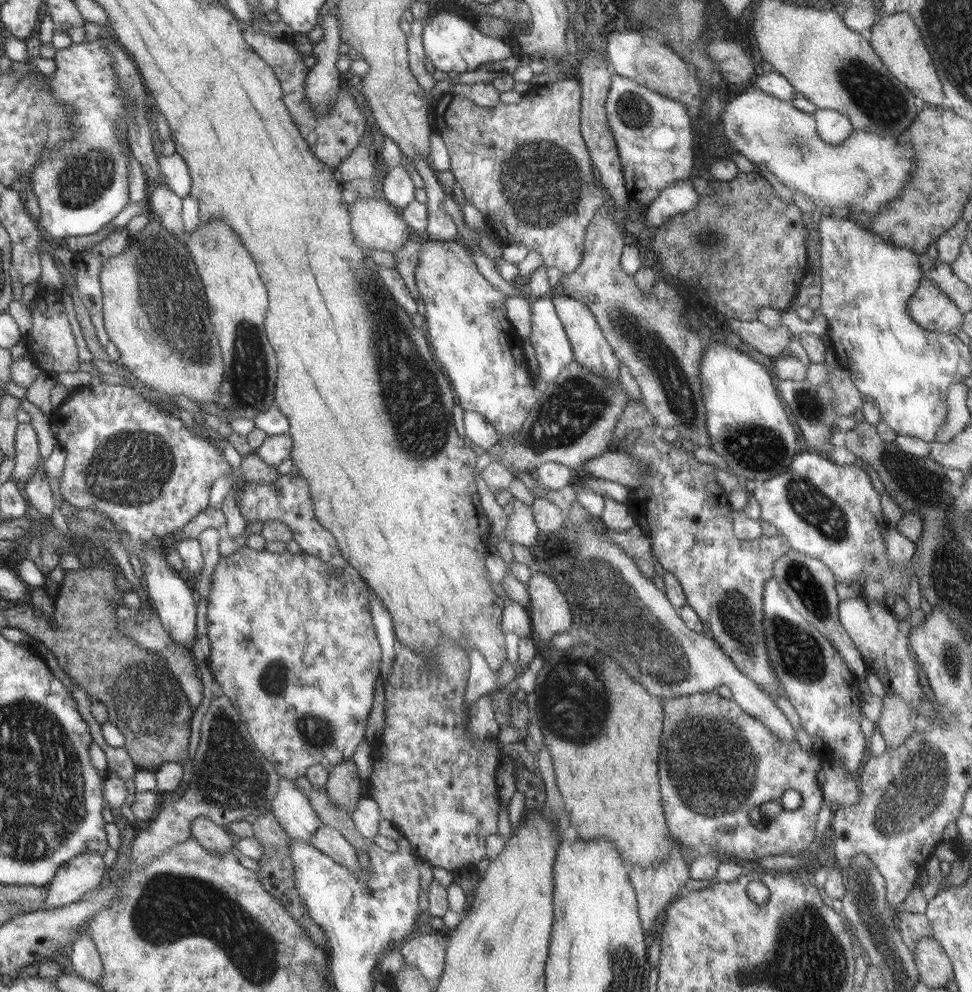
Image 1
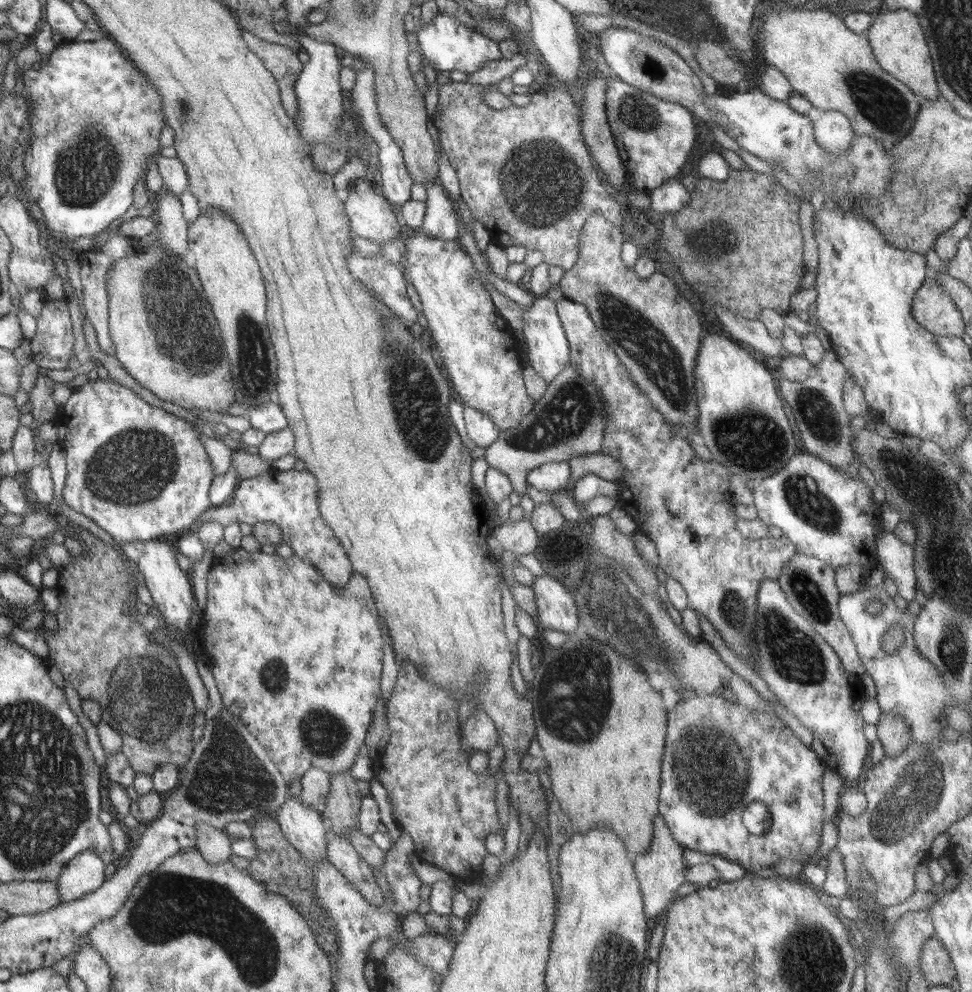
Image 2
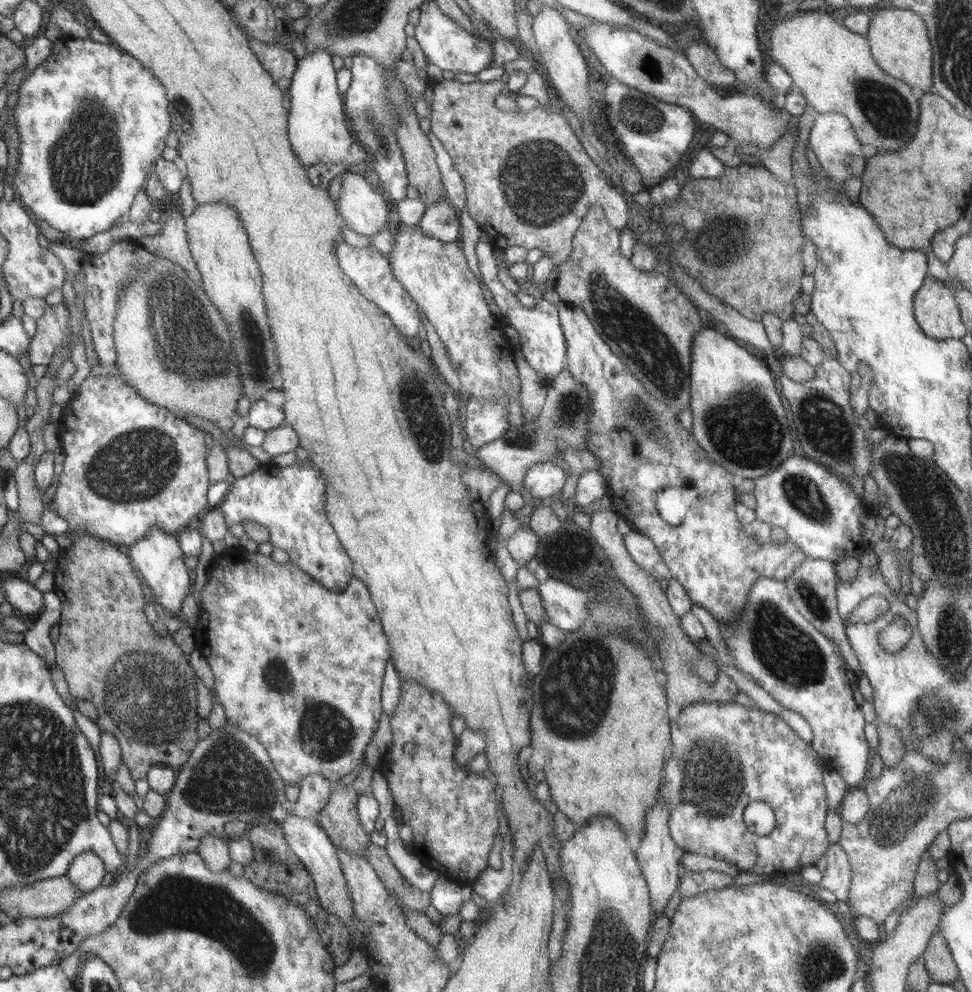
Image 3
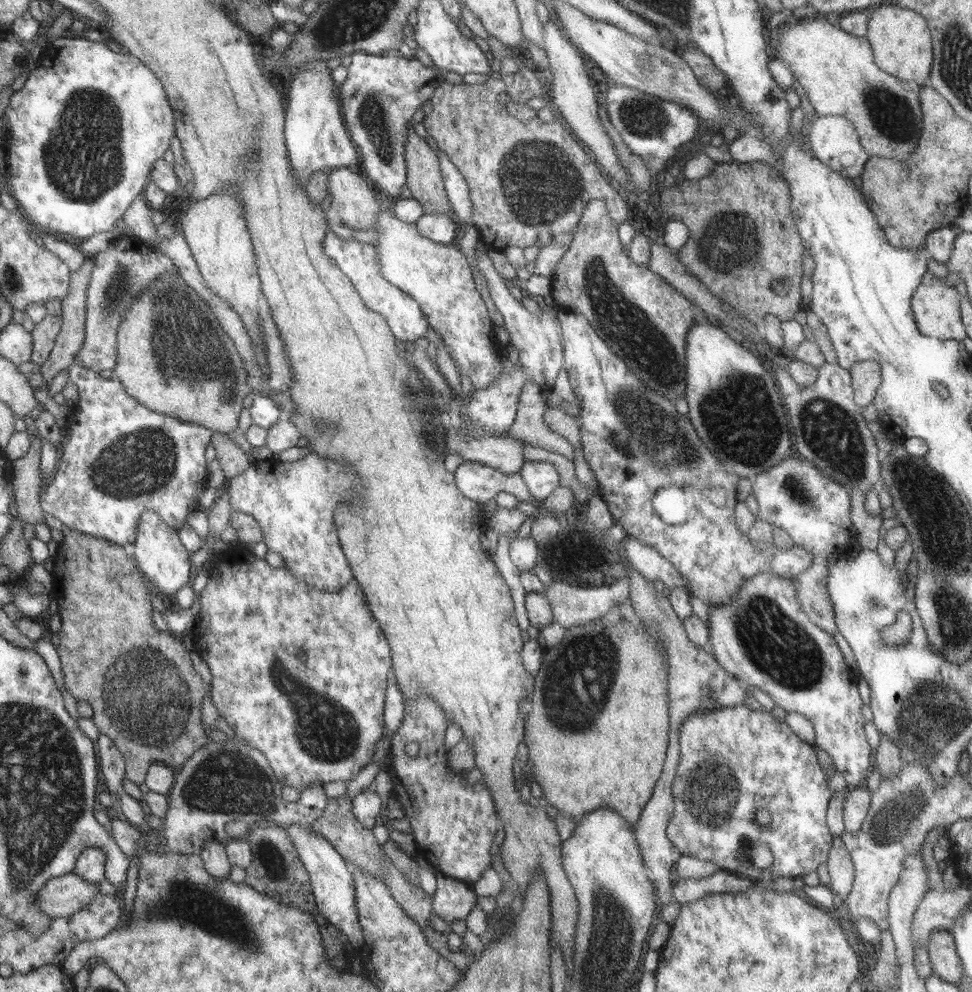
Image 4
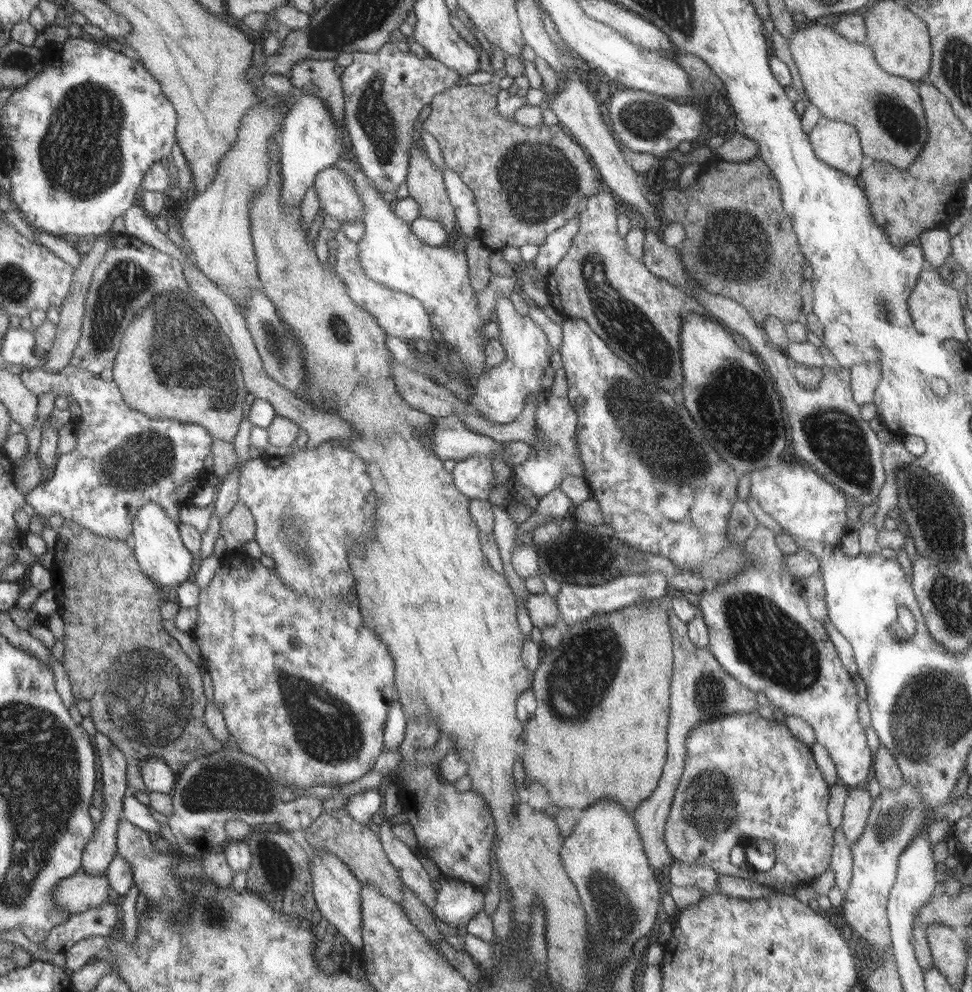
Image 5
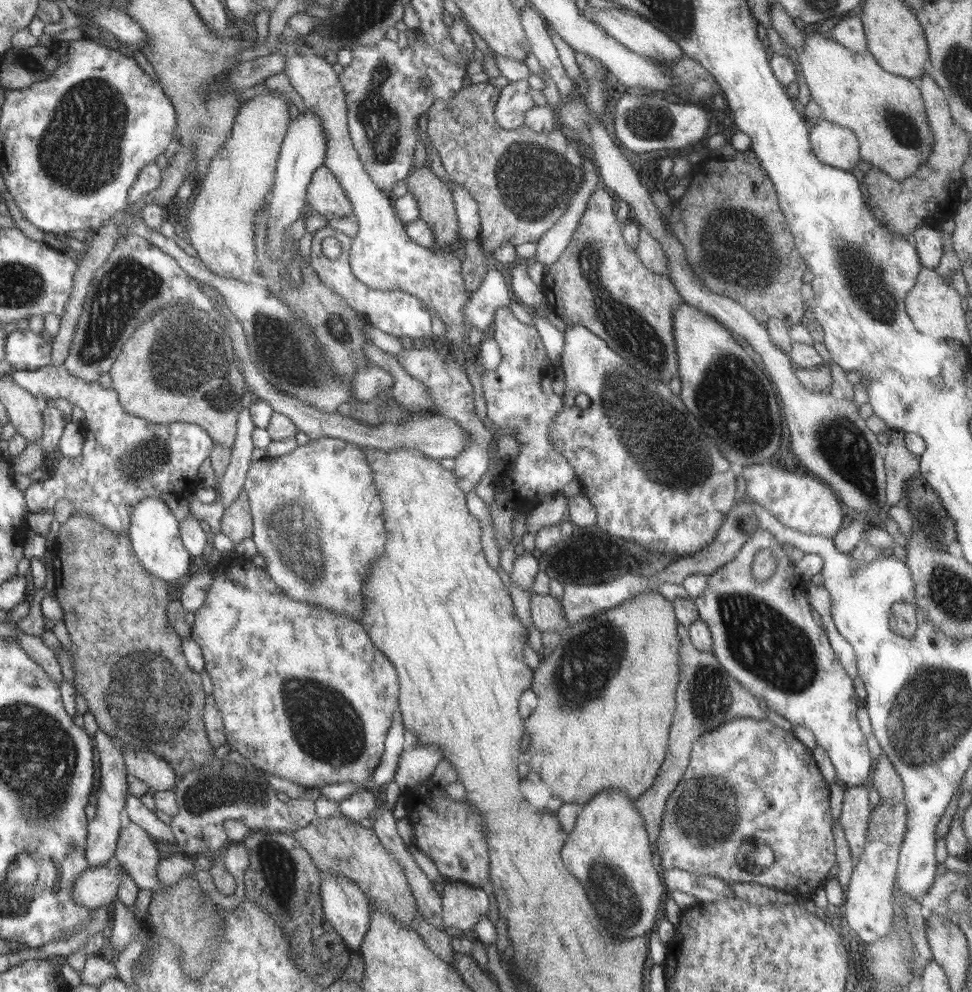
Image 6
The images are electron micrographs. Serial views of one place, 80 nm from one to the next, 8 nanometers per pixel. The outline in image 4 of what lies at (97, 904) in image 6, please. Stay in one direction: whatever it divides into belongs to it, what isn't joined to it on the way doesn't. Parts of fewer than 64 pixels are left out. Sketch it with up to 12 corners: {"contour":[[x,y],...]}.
{"contour":[[68,873],[51,878],[34,906],[52,918],[78,912],[99,884]]}

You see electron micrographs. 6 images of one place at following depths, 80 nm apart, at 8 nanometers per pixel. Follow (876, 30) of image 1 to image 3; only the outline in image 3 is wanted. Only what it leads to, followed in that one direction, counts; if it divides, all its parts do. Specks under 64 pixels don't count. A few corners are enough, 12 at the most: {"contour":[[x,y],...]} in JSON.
{"contour":[[879,6],[865,34],[878,66],[933,90],[933,50],[913,10]]}

